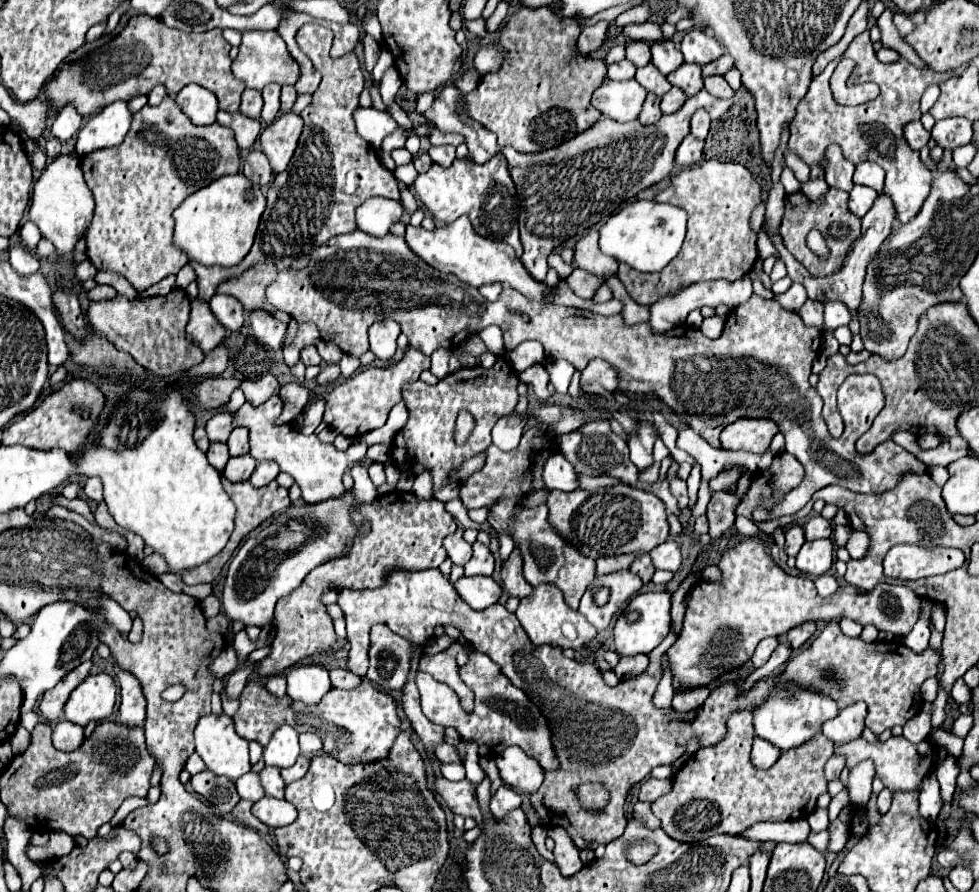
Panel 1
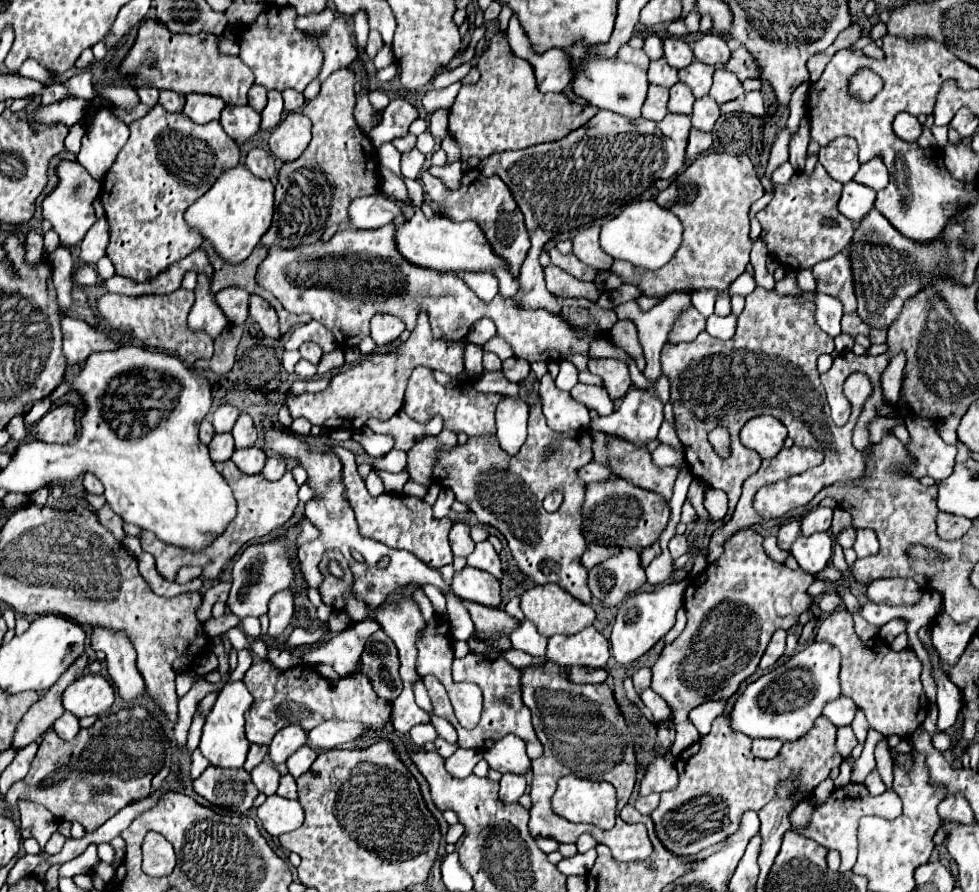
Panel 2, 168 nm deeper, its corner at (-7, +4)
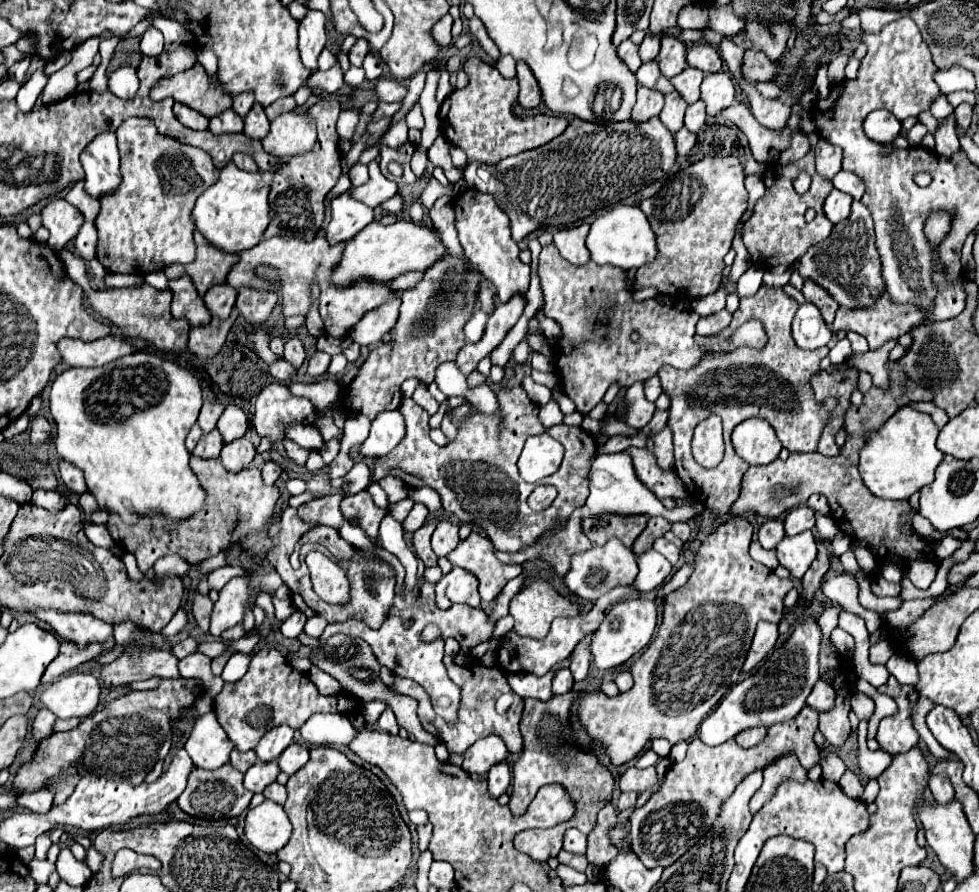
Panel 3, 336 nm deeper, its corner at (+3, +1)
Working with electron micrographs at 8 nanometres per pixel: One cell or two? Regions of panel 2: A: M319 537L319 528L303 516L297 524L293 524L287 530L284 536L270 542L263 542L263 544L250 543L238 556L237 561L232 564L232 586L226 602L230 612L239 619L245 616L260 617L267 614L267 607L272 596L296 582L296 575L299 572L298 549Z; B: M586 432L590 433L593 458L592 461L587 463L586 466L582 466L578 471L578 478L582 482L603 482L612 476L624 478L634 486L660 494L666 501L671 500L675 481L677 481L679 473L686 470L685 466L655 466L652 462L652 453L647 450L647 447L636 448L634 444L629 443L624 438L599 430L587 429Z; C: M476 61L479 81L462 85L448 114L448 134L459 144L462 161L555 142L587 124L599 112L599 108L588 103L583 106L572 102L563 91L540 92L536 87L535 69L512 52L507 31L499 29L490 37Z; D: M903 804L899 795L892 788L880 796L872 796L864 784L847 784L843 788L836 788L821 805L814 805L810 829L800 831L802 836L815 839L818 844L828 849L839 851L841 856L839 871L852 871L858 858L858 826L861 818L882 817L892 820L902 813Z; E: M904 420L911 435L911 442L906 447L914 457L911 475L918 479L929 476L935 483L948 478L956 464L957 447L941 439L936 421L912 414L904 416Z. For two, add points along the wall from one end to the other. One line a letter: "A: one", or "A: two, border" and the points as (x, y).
A: one
B: two, border (592, 461), (596, 460), (603, 464), (613, 475)
C: one
D: one
E: one

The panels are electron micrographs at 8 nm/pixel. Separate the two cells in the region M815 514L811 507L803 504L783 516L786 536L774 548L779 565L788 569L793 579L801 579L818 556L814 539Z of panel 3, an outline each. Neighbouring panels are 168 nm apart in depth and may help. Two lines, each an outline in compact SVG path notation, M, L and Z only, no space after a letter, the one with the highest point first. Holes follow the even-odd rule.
M806 504L799 505L783 516L786 536L795 536L807 530L815 530L815 512Z
M807 530L795 536L785 536L775 547L779 565L791 573L793 579L801 579L816 559L817 544L814 531Z

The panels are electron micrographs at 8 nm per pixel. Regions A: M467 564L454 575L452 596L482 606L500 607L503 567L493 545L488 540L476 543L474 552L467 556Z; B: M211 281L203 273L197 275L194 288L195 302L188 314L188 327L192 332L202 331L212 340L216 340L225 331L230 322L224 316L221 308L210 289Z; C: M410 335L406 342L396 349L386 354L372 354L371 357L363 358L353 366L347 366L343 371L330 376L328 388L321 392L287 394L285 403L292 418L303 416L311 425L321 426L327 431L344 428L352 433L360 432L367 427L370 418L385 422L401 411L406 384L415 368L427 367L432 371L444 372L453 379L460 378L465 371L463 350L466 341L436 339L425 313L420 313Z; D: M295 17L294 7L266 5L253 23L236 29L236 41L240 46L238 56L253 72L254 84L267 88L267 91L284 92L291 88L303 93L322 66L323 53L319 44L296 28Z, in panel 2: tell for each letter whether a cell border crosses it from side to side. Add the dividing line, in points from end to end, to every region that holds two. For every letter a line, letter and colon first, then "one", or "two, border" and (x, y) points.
A: two, border (468, 565), (488, 571), (499, 579)
B: one
C: one
D: one

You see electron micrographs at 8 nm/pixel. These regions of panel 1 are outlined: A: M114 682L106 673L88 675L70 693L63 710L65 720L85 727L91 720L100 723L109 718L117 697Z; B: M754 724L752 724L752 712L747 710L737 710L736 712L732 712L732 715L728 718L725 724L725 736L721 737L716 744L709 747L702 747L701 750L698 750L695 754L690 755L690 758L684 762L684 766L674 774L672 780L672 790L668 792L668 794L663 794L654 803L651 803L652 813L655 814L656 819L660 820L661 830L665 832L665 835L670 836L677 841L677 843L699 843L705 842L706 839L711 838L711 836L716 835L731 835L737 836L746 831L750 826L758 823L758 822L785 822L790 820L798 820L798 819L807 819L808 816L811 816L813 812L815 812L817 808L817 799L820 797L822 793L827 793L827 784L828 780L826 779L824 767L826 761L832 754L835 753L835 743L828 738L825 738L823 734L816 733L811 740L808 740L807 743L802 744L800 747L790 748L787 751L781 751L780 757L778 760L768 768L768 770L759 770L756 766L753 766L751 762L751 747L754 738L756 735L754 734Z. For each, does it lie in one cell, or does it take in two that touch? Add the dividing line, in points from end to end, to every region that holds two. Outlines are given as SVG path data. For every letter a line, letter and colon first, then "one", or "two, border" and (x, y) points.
A: one
B: one

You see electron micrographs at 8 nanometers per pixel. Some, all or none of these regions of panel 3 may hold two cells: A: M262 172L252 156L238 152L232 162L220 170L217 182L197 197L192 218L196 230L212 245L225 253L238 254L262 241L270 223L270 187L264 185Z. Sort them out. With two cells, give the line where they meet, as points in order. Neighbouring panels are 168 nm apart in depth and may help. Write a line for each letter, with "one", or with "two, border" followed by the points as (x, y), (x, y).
A: two, border (232, 161), (238, 168), (243, 170), (258, 171)

